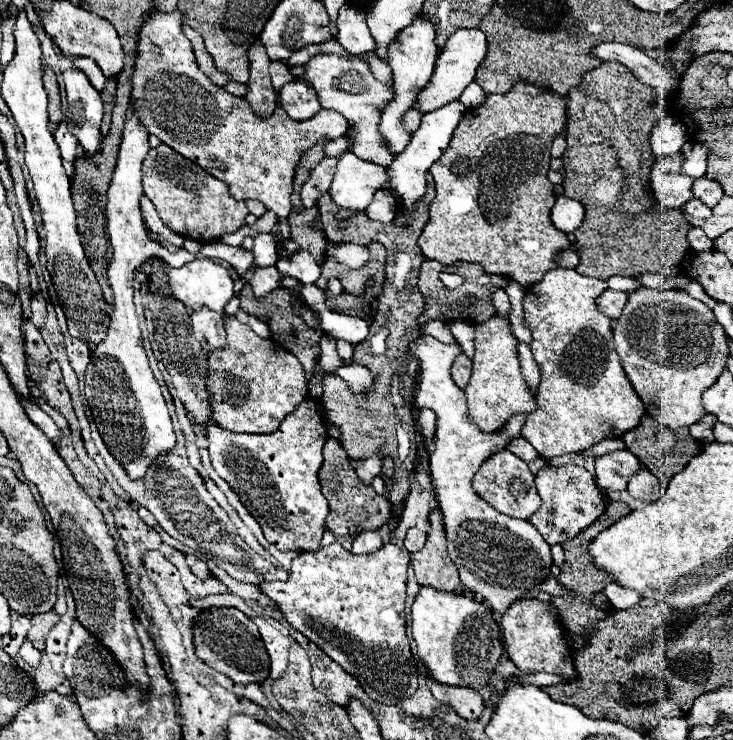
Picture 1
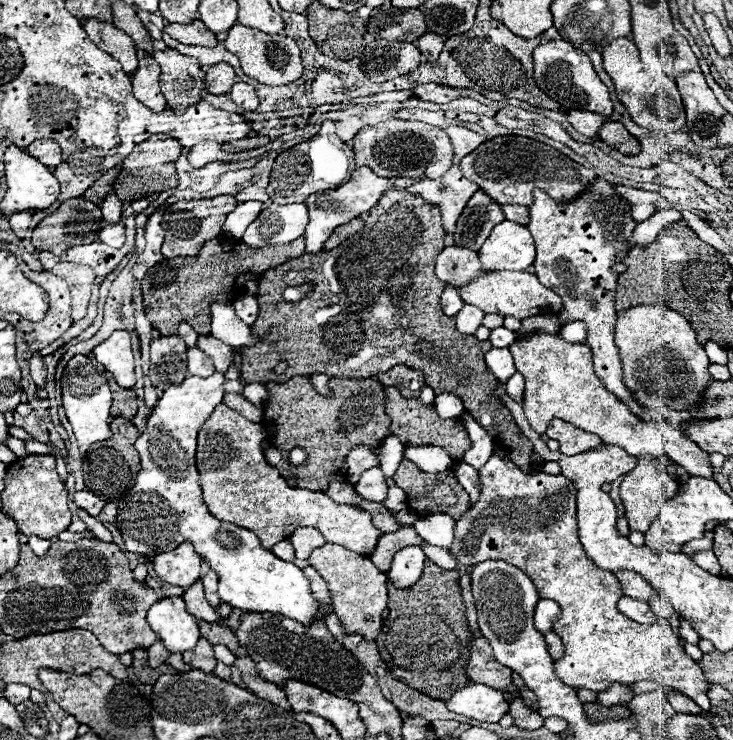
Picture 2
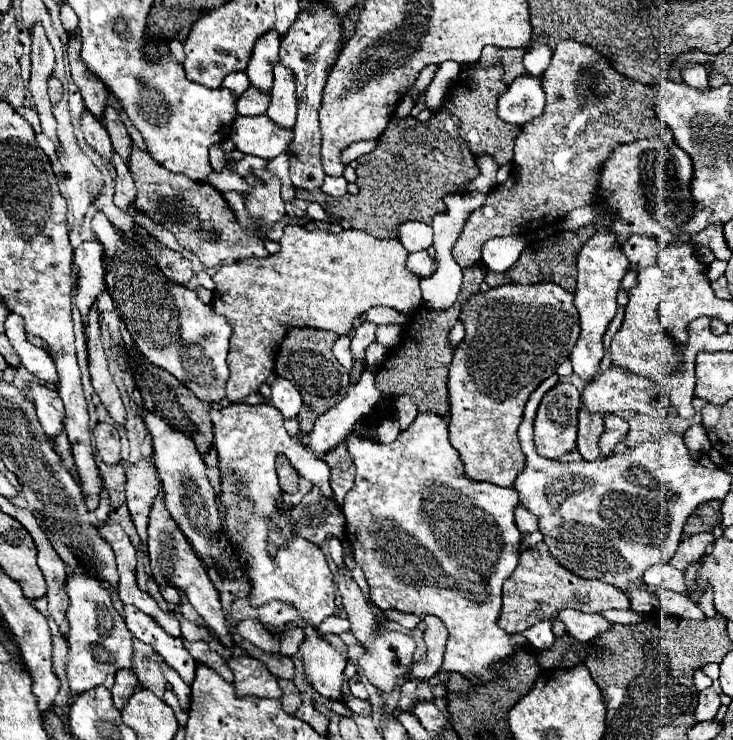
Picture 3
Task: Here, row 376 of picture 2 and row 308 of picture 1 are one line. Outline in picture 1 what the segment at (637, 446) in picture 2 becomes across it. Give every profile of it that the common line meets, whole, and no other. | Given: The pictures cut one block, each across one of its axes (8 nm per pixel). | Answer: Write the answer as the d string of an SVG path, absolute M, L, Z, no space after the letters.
M554 268L538 284L530 286L524 296L524 320L532 330L532 354L540 366L540 386L536 392L538 410L526 418L524 438L548 458L568 452L582 452L606 438L620 438L624 432L638 426L644 404L636 396L628 376L614 350L612 320L596 306L596 298L606 290L606 282L598 278L584 278L576 270Z

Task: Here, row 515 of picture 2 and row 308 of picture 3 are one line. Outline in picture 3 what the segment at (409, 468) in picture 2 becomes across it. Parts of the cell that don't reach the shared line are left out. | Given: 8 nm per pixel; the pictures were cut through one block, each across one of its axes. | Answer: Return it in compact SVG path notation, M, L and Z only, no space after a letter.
M474 264L470 268L464 268L464 286L458 294L458 300L448 308L448 310L430 310L428 306L418 306L416 312L410 314L408 324L402 330L402 342L398 344L400 348L392 348L386 362L378 368L376 374L376 388L382 394L382 400L376 404L372 414L364 418L370 426L382 422L384 418L392 418L394 412L394 400L400 396L410 396L414 404L418 406L418 414L426 412L438 412L440 416L448 414L448 390L446 390L446 380L448 380L448 368L454 356L454 348L450 344L450 330L458 322L460 312L468 298L480 290L480 282L484 282L484 268L482 264Z

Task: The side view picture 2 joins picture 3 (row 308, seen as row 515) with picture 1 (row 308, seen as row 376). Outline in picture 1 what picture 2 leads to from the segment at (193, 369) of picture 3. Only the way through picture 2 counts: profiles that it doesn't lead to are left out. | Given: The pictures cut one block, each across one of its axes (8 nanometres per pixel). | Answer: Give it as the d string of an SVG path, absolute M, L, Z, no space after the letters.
M154 258L152 262L148 264L142 264L140 266L140 272L146 274L148 278L152 274L158 274L158 272L166 272L168 276L168 286L172 288L172 294L176 296L176 300L180 300L186 308L190 310L200 310L200 308L210 308L214 312L224 312L224 306L230 302L230 298L234 296L234 282L232 278L228 276L228 268L210 260L210 258L204 258L204 260L192 260L180 268L172 268L170 264L166 264L162 258Z

